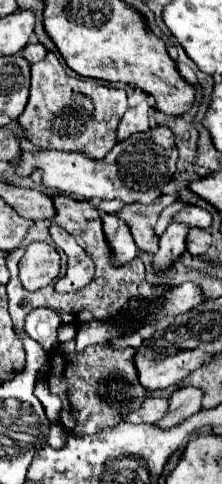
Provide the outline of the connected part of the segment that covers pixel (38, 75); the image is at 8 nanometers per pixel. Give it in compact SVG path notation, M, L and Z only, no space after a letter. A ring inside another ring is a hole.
M47 53L47 57L39 63L33 63L31 71L31 95L29 103L19 117L21 127L25 127L25 135L31 143L43 149L65 149L65 151L85 151L97 159L105 157L117 143L117 125L127 111L127 93L123 89L101 85L95 79L85 77L69 77L65 67L61 65L55 53ZM73 93L85 93L93 99L95 109L93 113L83 113L79 107L69 107L69 99ZM35 95L43 95L43 101L37 103L35 109Z

